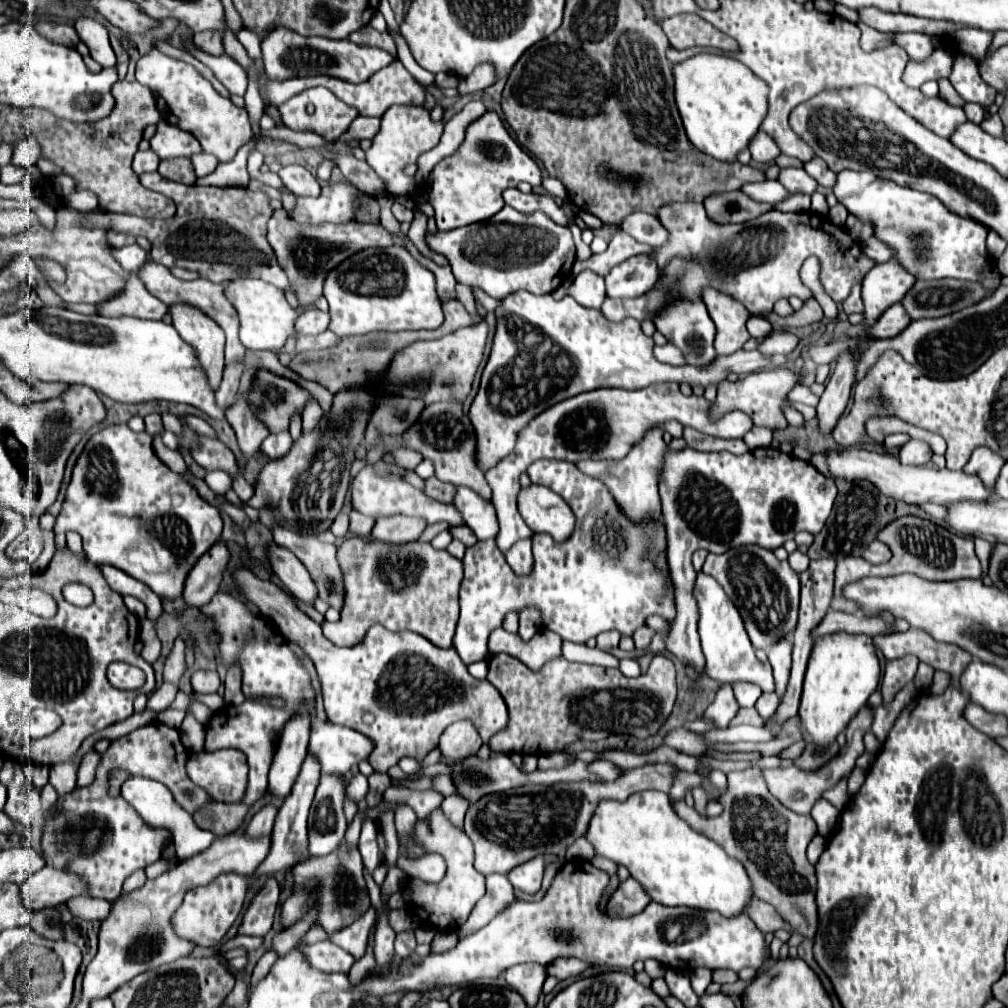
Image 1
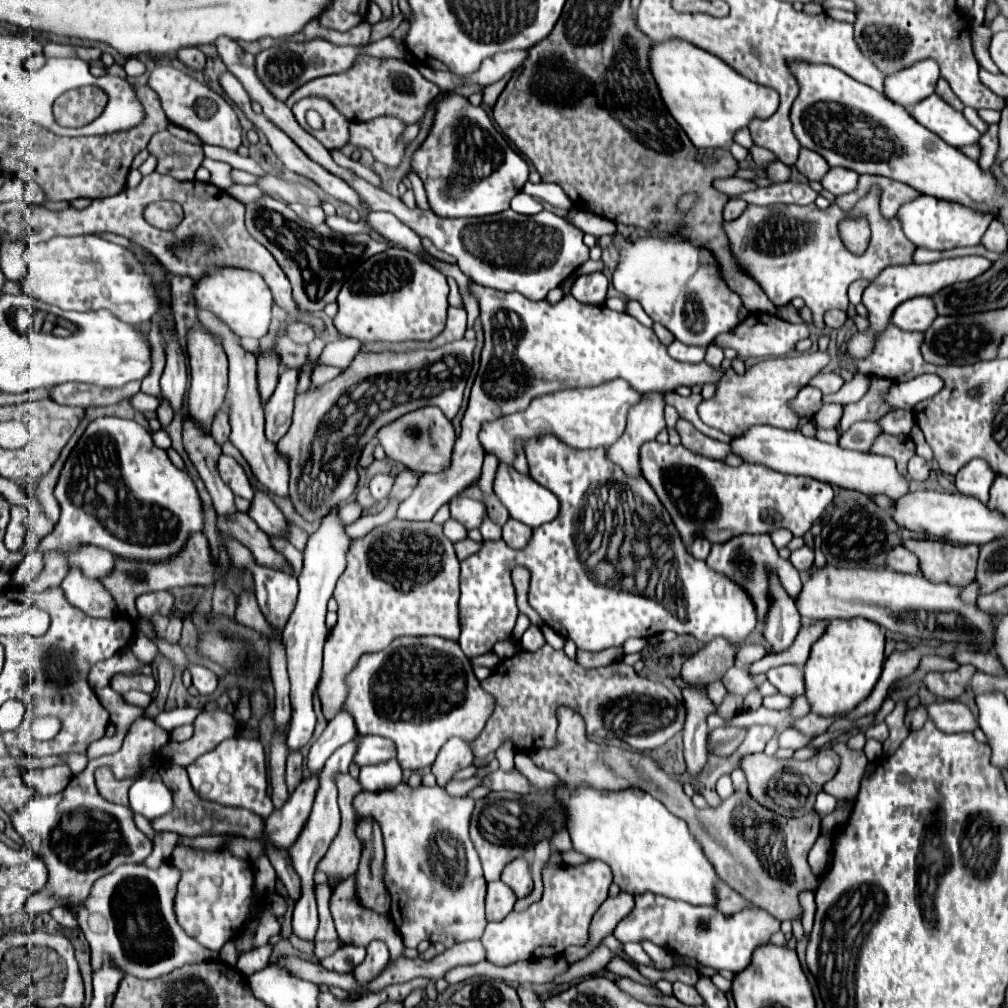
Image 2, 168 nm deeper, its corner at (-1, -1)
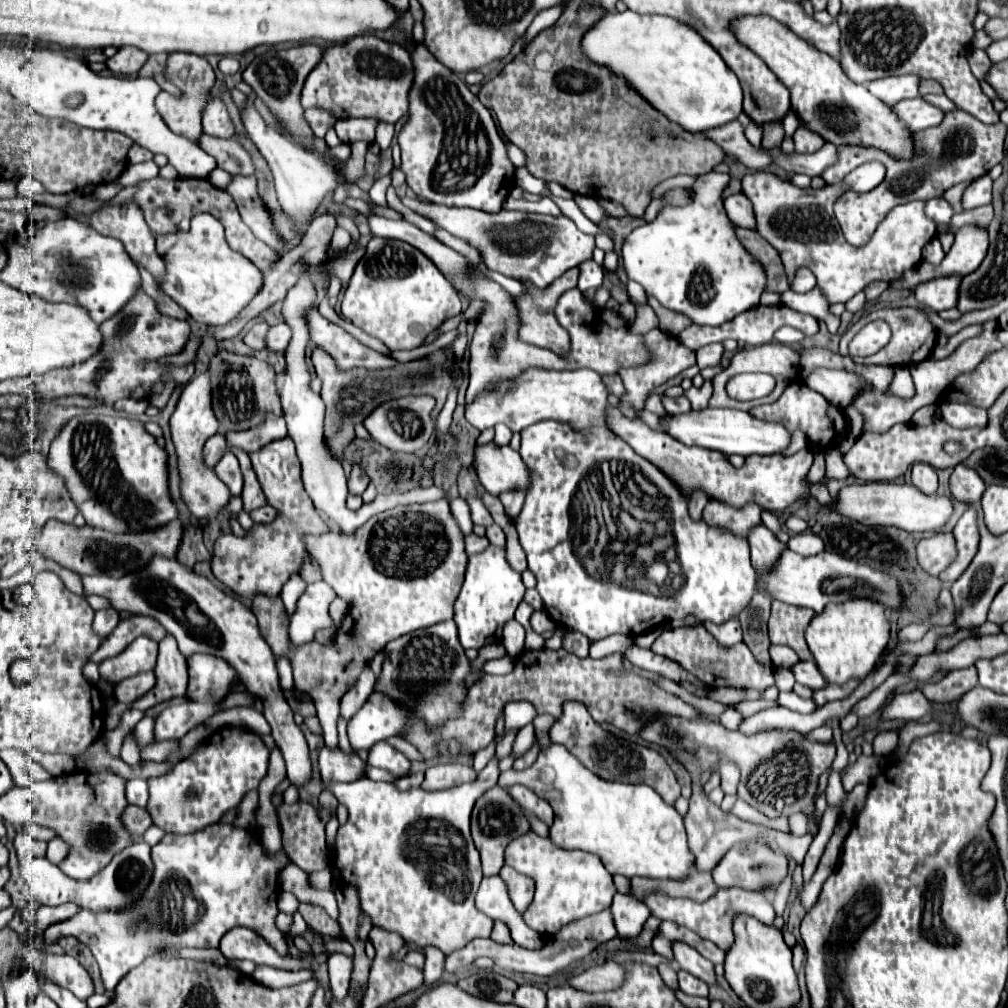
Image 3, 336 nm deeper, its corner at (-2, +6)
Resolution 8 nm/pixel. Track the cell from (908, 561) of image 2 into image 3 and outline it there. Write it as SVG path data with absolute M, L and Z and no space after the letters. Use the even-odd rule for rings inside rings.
M940 531L928 539L922 539L916 545L916 561L918 565L930 573L938 575L946 565L950 565L956 557L956 545L950 531Z

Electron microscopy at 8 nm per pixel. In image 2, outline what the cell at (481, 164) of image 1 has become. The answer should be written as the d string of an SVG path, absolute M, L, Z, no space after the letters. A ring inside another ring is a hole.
M447 92L435 104L435 118L425 142L411 156L413 172L423 180L429 208L447 218L463 216L489 216L509 208L511 198L523 188L529 178L527 162L509 146L505 136L495 128L491 118L481 106L473 106L465 96L457 92Z

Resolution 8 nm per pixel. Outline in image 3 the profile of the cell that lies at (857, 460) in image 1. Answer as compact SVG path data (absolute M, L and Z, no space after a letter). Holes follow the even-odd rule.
M710 407L676 417L668 415L666 419L662 419L662 431L670 433L674 439L678 439L684 445L698 445L698 447L720 451L724 455L742 455L742 457L784 453L790 447L790 437L792 437L780 423L760 421L750 413L736 411L736 409L710 409Z

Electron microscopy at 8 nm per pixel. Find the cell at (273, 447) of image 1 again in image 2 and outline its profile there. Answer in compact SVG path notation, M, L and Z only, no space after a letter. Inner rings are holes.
M291 368L283 370L275 392L265 404L265 436L269 442L277 444L291 426L297 382L299 382L299 370L291 370Z

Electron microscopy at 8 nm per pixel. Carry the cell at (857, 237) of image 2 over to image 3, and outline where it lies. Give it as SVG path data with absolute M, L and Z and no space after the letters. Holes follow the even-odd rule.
M952 111L952 113L946 113L946 119L940 125L932 129L924 129L922 133L916 133L920 155L914 161L896 161L878 149L864 149L864 147L852 147L852 161L846 161L850 159L850 147L838 147L838 163L822 175L822 179L828 185L840 183L852 169L868 161L880 161L886 167L886 179L876 189L868 193L846 191L836 201L834 213L846 241L854 247L866 245L872 233L876 231L878 223L886 217L886 213L892 207L900 203L910 203L916 199L926 201L930 197L938 197L956 183L986 175L1004 157L1004 137L1006 137L1006 127L1002 123L984 125L970 113Z

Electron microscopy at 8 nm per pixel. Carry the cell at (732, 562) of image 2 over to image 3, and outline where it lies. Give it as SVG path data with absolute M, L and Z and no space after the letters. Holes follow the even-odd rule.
M710 499L704 509L704 521L710 527L722 527L722 529L728 529L730 533L734 533L736 537L748 539L750 529L754 529L756 525L762 523L760 513L762 513L762 509L752 503L746 505L744 509L732 509L732 507L726 507L726 505Z

